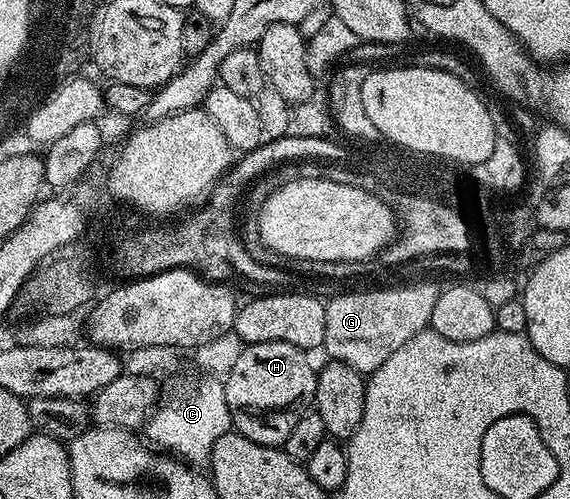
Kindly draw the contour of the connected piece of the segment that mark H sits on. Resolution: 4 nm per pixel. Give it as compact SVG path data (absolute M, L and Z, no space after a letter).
M252 342L240 352L230 374L224 378L230 420L237 433L243 434L256 444L285 447L292 428L296 428L296 420L300 420L307 414L308 407L314 400L318 375L316 366L313 366L306 358L309 358L307 351L287 342Z

